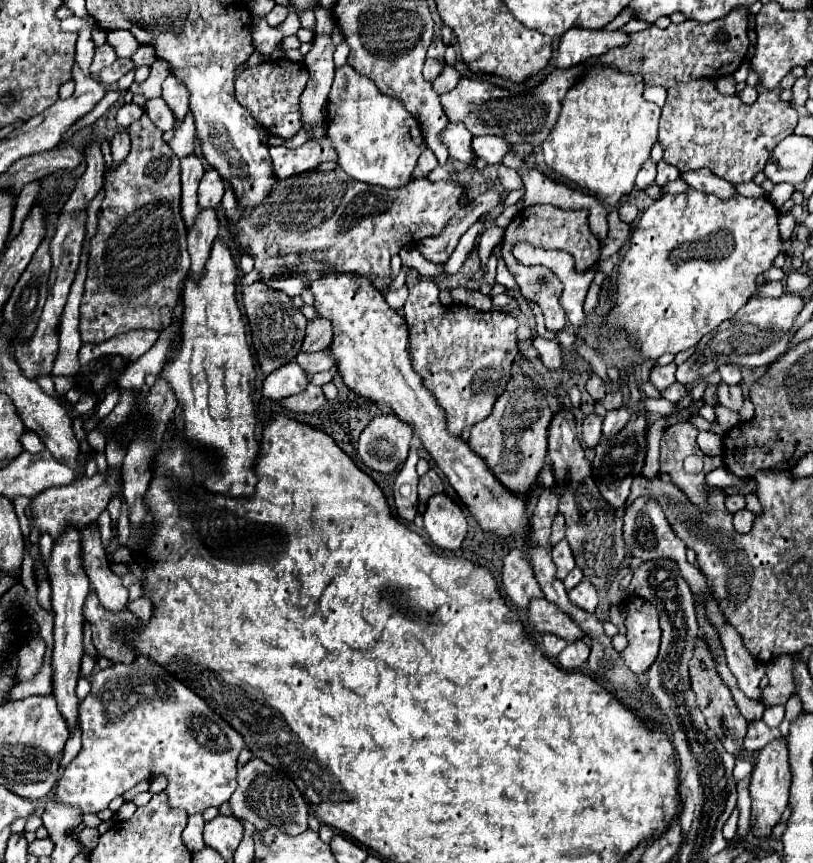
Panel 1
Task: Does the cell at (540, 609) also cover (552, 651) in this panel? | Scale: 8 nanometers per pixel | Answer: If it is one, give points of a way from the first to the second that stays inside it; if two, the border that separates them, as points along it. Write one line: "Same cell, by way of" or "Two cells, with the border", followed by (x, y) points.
Two cells, with the border (540, 635), (552, 633), (553, 635), (557, 635), (557, 637), (561, 637), (561, 639), (567, 641), (568, 644)

